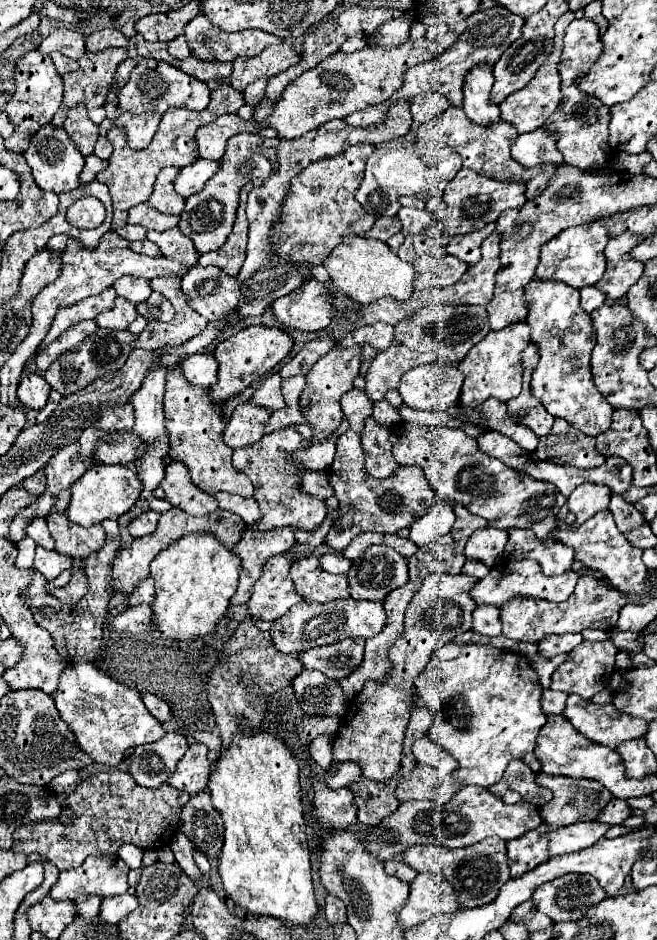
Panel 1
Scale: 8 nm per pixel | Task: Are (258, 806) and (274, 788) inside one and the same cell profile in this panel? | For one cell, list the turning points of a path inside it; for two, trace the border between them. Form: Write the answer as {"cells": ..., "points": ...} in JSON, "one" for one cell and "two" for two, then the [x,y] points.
{"cells":"one","points":[[266,799]]}

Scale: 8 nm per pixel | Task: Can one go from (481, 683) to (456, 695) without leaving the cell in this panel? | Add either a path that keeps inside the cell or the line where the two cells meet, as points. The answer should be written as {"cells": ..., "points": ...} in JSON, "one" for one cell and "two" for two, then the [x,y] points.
{"cells":"one","points":[[472,694]]}

